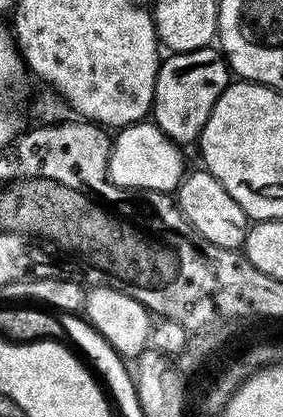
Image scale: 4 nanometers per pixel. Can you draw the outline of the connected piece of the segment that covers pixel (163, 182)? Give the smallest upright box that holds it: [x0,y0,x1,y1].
[109,124,187,194]

